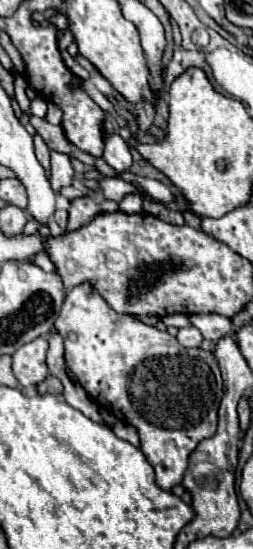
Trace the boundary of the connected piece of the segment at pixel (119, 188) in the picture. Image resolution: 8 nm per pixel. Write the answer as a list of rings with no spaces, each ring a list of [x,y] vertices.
[[[102,178],[100,180],[100,194],[104,194],[110,200],[120,202],[130,192],[138,192],[138,190],[134,184],[126,182],[126,180],[120,180],[120,178]]]

